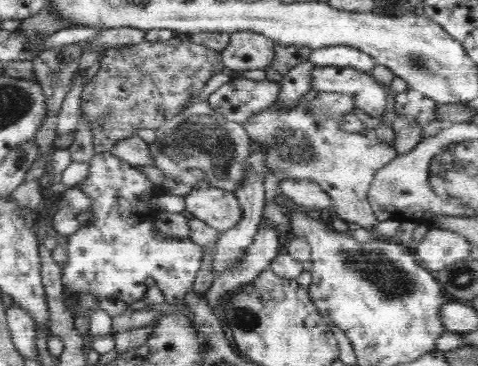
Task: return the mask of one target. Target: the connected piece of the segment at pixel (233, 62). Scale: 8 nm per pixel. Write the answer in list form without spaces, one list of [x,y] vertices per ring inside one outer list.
[[[253,31],[230,33],[231,44],[223,51],[222,61],[229,70],[265,69],[275,58],[275,42]]]

